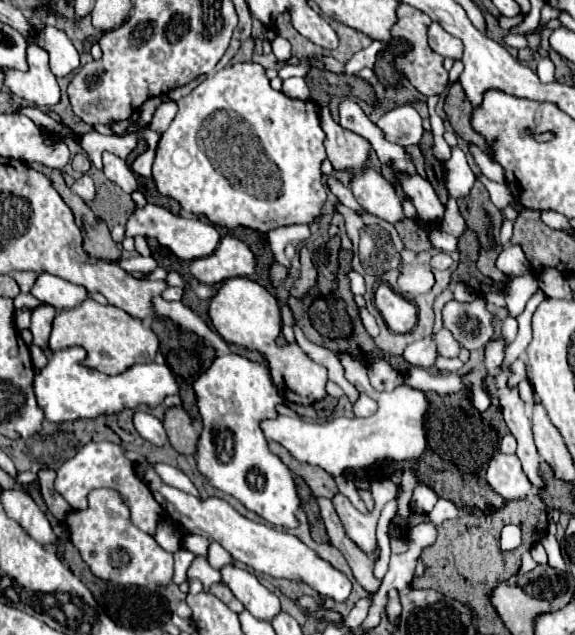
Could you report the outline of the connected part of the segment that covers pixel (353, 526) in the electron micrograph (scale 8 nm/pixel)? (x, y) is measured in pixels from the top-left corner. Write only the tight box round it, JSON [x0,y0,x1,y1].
[332,493,378,551]

